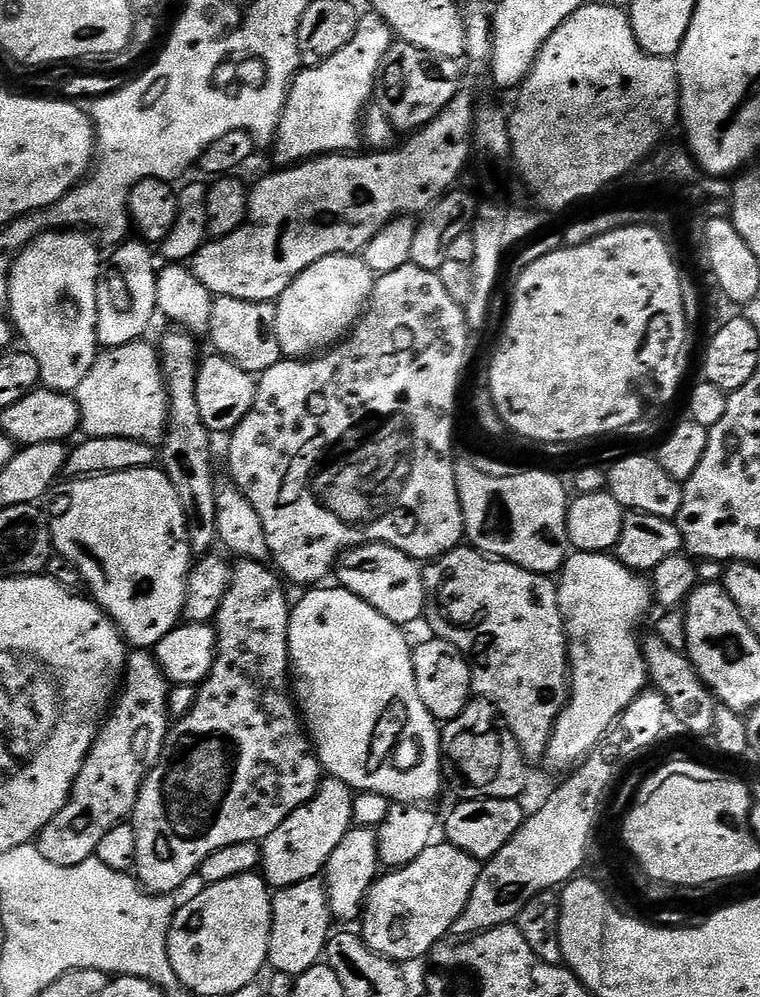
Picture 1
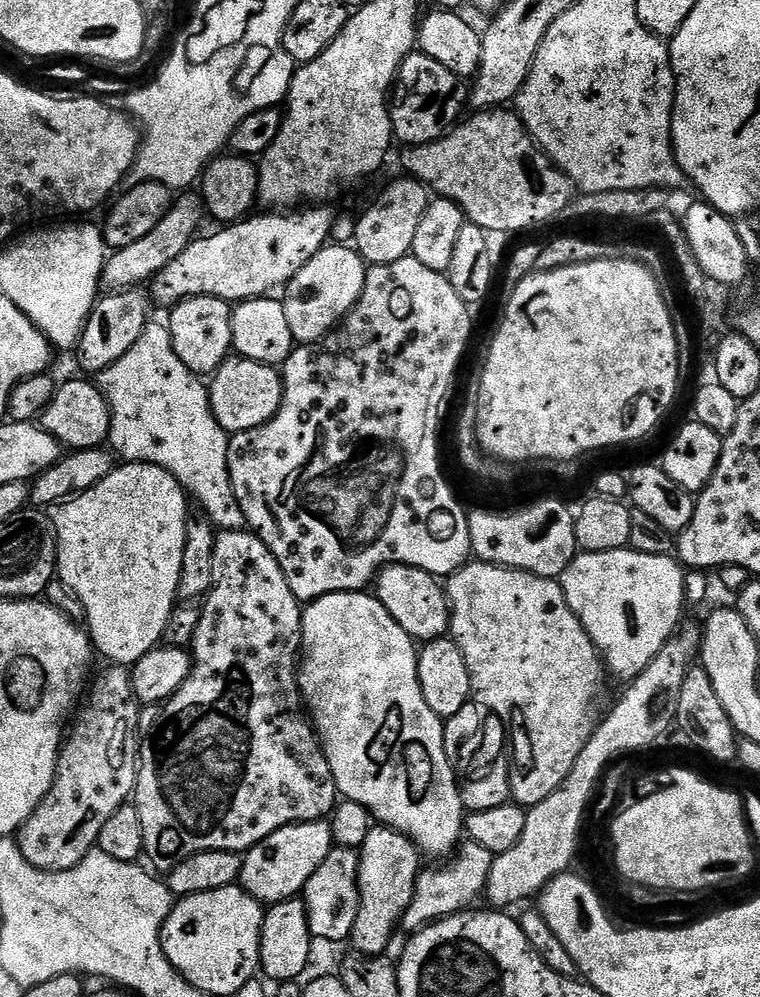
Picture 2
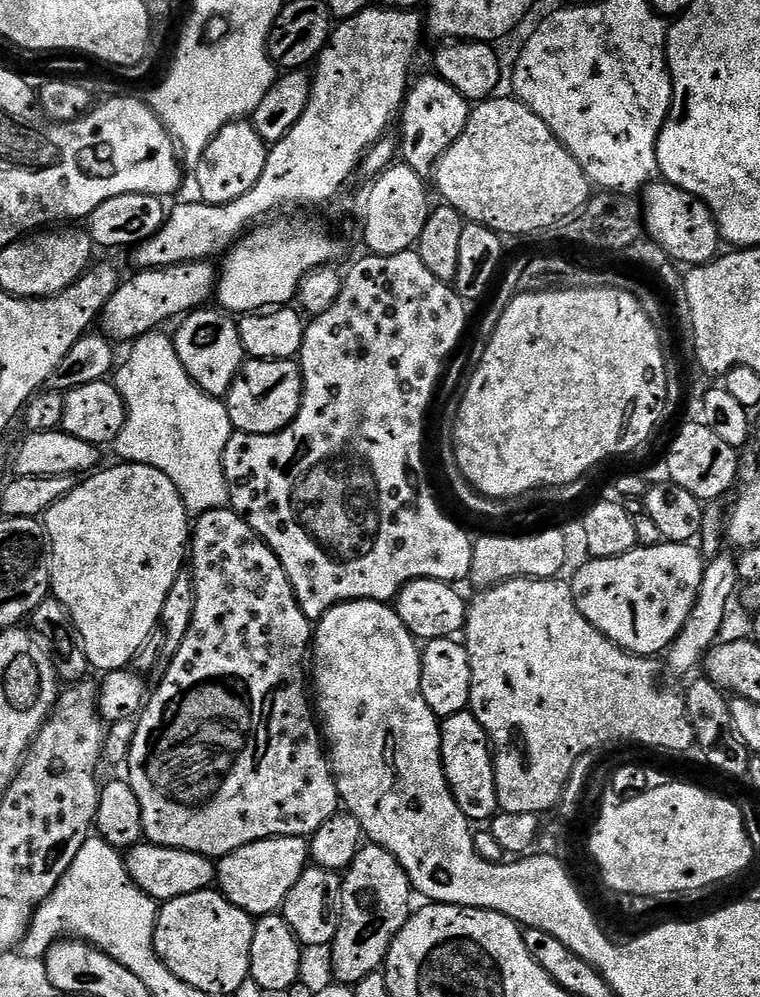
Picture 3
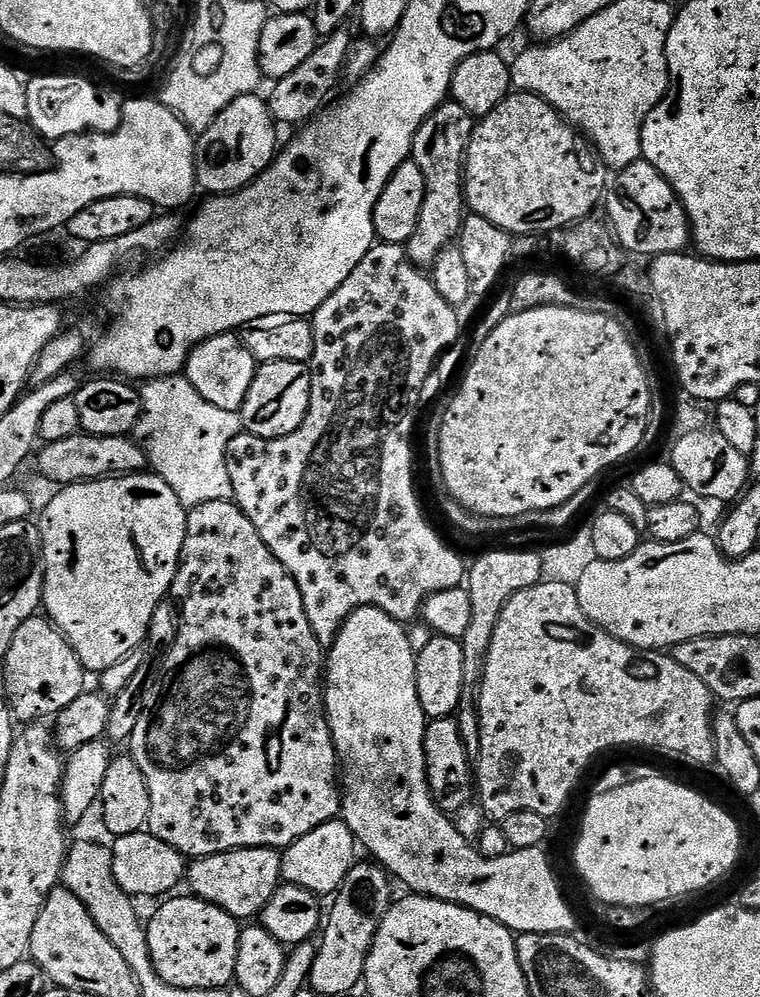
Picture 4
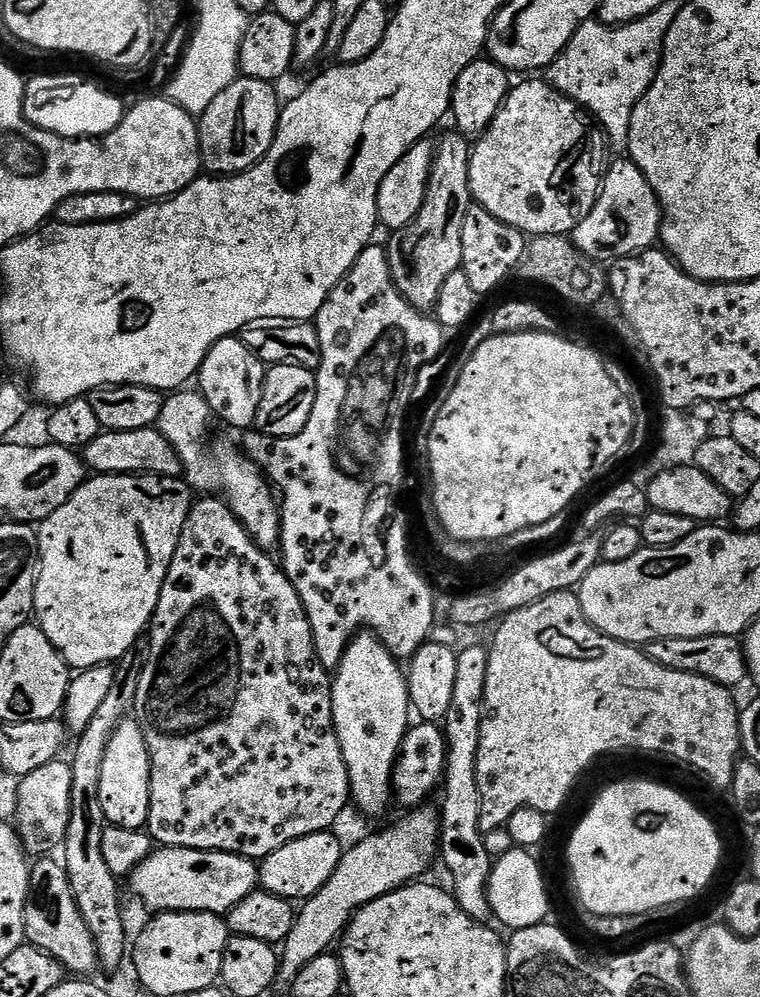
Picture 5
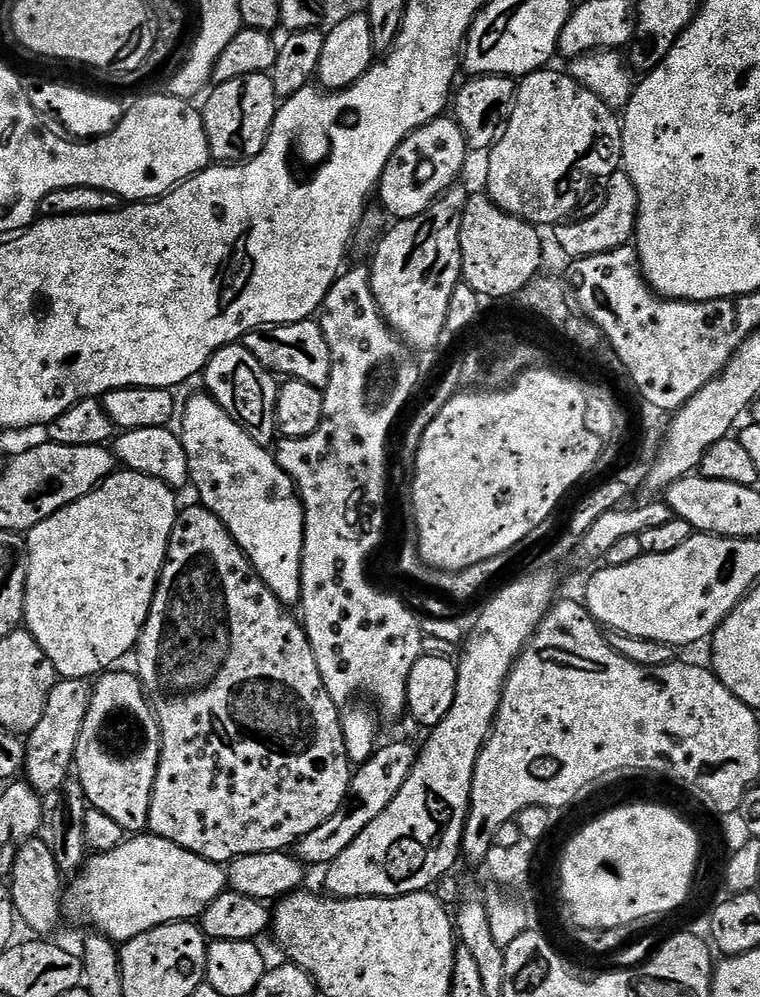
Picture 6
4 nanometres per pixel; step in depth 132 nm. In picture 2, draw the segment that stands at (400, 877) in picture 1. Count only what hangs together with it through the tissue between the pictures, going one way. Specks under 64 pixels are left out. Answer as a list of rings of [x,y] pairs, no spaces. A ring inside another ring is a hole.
[[[465,839],[437,868],[421,871],[416,877],[416,889],[410,906],[404,914],[402,928],[405,933],[419,932],[425,924],[433,924],[436,920],[445,920],[457,912],[463,912],[477,895],[483,893],[494,853],[486,850],[486,846],[478,846],[478,842]]]

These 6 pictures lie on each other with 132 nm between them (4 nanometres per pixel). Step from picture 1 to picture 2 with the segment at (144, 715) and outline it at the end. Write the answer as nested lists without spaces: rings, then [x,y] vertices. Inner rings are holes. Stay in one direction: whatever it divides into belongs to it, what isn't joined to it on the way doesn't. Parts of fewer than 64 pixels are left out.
[[[112,664],[108,666],[108,669],[97,678],[96,681],[93,679],[90,684],[90,691],[87,693],[86,699],[83,701],[82,707],[79,709],[78,715],[75,717],[76,725],[70,728],[67,733],[66,739],[60,745],[60,754],[56,758],[56,776],[52,779],[52,785],[50,790],[42,798],[42,802],[36,809],[28,815],[28,820],[21,825],[18,833],[18,843],[22,854],[26,858],[26,862],[30,866],[35,868],[41,868],[43,872],[61,872],[62,870],[70,870],[78,862],[82,862],[82,858],[86,858],[86,854],[93,851],[97,847],[100,839],[100,831],[102,826],[106,826],[106,822],[110,818],[110,814],[114,814],[114,810],[118,810],[123,804],[129,803],[130,797],[135,793],[136,790],[136,770],[138,767],[138,739],[136,740],[136,734],[139,729],[139,714],[142,709],[142,705],[139,700],[136,699],[134,690],[132,689],[132,674],[131,671],[123,664]]]

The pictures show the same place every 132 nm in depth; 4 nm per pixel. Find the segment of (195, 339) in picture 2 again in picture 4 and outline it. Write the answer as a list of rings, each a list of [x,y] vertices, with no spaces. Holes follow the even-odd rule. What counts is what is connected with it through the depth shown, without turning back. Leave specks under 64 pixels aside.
[[[224,332],[221,336],[202,342],[188,355],[186,375],[188,381],[206,398],[206,402],[220,407],[221,410],[239,412],[246,402],[246,394],[250,392],[250,382],[254,382],[258,361],[254,354],[244,345],[239,335]]]

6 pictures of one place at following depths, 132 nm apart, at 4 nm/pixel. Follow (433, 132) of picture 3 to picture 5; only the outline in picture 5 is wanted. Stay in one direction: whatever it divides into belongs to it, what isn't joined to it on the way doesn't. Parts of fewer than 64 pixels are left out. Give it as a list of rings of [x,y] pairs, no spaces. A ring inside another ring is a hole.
[[[449,131],[449,136],[444,136],[434,148],[432,158],[432,177],[428,180],[428,193],[424,199],[422,210],[413,218],[405,228],[399,229],[392,241],[387,241],[388,265],[390,274],[406,302],[414,306],[419,312],[431,313],[438,302],[438,294],[450,274],[461,271],[462,268],[462,222],[466,218],[466,210],[474,207],[472,191],[470,190],[470,158],[472,149],[467,136],[459,132]]]

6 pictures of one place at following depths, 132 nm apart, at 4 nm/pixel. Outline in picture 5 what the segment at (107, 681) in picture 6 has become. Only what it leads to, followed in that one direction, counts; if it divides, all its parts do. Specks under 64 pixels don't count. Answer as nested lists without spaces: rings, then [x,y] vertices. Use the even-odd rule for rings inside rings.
[[[124,719],[106,746],[101,768],[101,804],[106,821],[117,828],[143,829],[150,810],[150,754],[146,738],[135,719]]]

